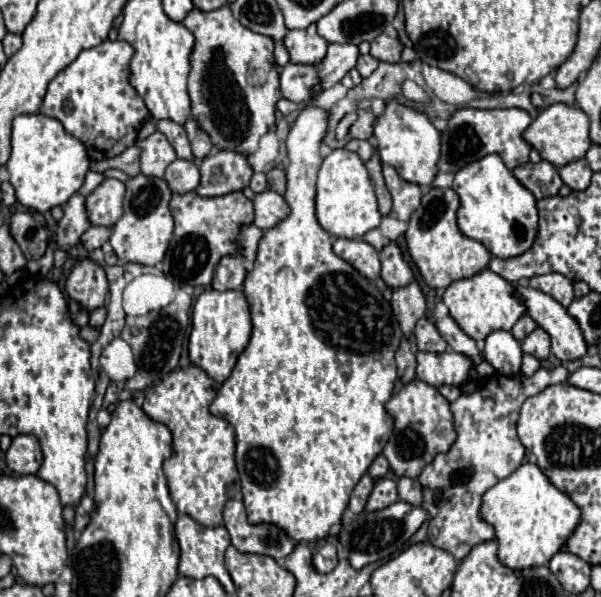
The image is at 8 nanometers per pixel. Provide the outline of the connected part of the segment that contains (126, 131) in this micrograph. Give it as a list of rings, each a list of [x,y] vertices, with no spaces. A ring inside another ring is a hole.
[[[103,41],[97,47],[81,51],[69,65],[75,71],[75,91],[71,77],[71,87],[65,87],[65,105],[49,105],[49,109],[41,109],[43,115],[55,117],[63,123],[67,133],[83,141],[91,161],[111,159],[131,147],[139,127],[149,117],[149,109],[129,83],[129,61],[133,53],[135,49],[125,41]]]

